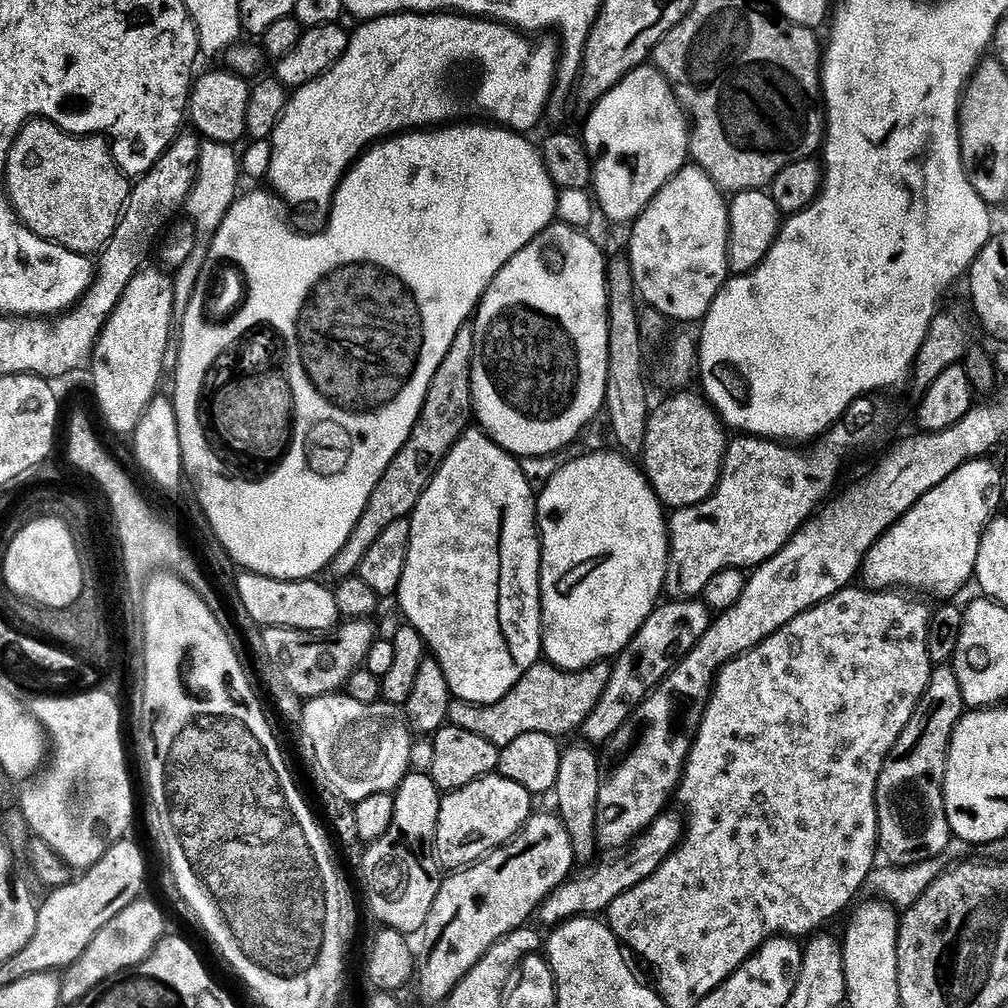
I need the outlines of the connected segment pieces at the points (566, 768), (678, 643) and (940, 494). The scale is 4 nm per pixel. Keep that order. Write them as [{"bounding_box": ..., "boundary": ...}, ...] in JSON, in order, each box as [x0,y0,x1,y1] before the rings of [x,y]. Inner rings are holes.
[{"bounding_box":[554,743,602,861],"boundary":[[[591,743],[572,744],[563,749],[558,766],[558,782],[554,789],[554,797],[560,803],[558,814],[563,820],[568,833],[572,836],[572,845],[581,861],[591,861],[592,855],[598,852],[596,835],[596,803],[602,779],[602,756]]]},{"bounding_box":[582,598,709,746],"boundary":[[[696,598],[664,602],[656,607],[650,618],[646,618],[635,638],[615,657],[610,683],[606,685],[606,694],[602,694],[598,706],[584,723],[582,730],[584,734],[588,734],[587,739],[598,746],[607,745],[612,736],[622,730],[622,726],[632,717],[638,705],[672,671],[672,667],[687,652],[694,650],[702,634],[706,634],[709,623],[709,607]]]},{"bounding_box":[866,458,1004,592],"boundary":[[[981,458],[979,460],[966,462],[958,470],[954,470],[954,474],[950,474],[950,478],[946,478],[946,482],[938,482],[938,486],[934,486],[934,490],[927,492],[905,516],[900,517],[900,519],[877,540],[876,545],[870,549],[866,557],[866,576],[868,572],[868,581],[866,581],[867,587],[872,590],[892,590],[897,586],[904,586],[900,584],[914,584],[922,588],[945,588],[948,592],[958,591],[967,580],[971,581],[973,579],[976,570],[976,559],[978,558],[978,546],[982,542],[982,534],[988,529],[989,522],[1001,511],[1000,503],[1002,503],[1003,500],[1004,476],[1000,473],[999,466],[992,461],[992,458]]]}]

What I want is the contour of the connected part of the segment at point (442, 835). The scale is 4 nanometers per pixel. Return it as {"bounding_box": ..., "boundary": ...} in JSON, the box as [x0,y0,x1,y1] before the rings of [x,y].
{"bounding_box":[436,774,533,870],"boundary":[[[499,774],[484,776],[462,790],[447,793],[440,801],[436,823],[436,855],[441,865],[448,870],[463,869],[513,840],[533,815],[532,800],[533,793]]]}

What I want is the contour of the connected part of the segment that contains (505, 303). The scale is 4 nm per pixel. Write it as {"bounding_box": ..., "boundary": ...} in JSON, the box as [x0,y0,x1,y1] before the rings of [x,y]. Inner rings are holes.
{"bounding_box":[472,222,610,458],"boundary":[[[553,222],[539,232],[494,278],[494,282],[484,292],[479,307],[484,308],[487,315],[480,328],[482,339],[478,344],[476,362],[472,366],[472,403],[474,416],[479,427],[491,436],[499,448],[512,453],[517,458],[524,456],[552,456],[555,452],[563,450],[567,444],[572,444],[580,436],[580,431],[606,408],[608,390],[608,343],[610,330],[608,329],[608,266],[609,261],[604,260],[600,248],[579,228],[571,228],[568,224]]]}

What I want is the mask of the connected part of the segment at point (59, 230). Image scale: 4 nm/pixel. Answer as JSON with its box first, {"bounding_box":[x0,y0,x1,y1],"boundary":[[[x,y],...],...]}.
{"bounding_box":[4,118,130,254],"boundary":[[[47,118],[29,120],[20,133],[16,135],[16,141],[12,144],[7,158],[7,170],[4,173],[4,179],[6,179],[4,188],[8,194],[9,203],[12,205],[20,223],[25,224],[35,236],[40,236],[44,240],[51,240],[55,244],[68,248],[70,251],[83,254],[96,254],[108,247],[112,237],[116,234],[116,227],[119,226],[120,218],[124,215],[124,207],[128,204],[130,195],[129,177],[124,175],[124,171],[120,168],[120,163],[112,156],[111,143],[103,135],[65,132],[56,121]]]}

